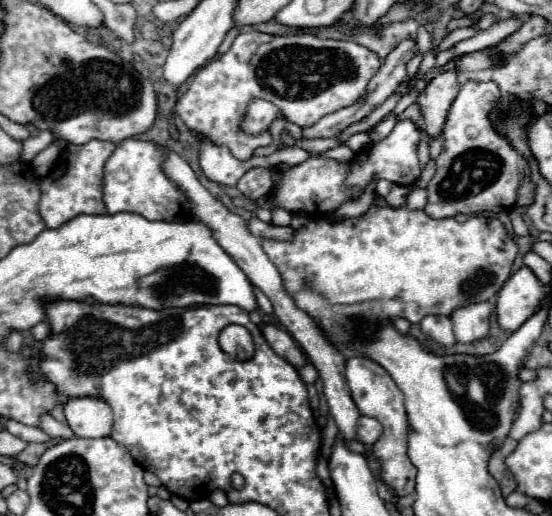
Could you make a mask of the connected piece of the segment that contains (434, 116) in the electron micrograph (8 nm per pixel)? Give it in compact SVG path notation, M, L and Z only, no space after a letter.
M447 69L441 75L437 75L427 85L427 89L419 95L417 103L421 105L421 113L423 113L423 131L427 131L429 137L441 135L447 111L459 87L461 87L459 73L455 69Z

